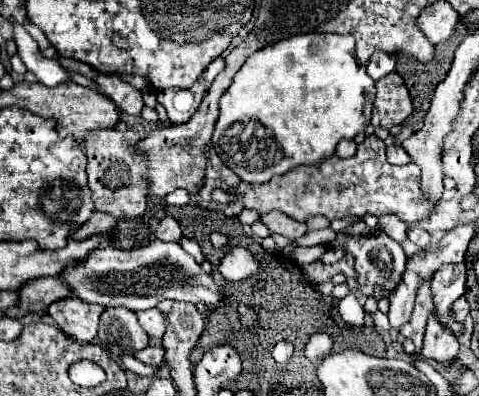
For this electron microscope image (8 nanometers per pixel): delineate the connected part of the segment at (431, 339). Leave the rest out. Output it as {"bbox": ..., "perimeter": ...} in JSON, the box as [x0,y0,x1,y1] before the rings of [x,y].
{"bbox":[421,315,459,365],"perimeter":[[[431,315],[427,323],[421,355],[439,365],[449,365],[457,359],[457,353],[459,353],[457,337],[451,331],[443,329],[443,325]]]}

